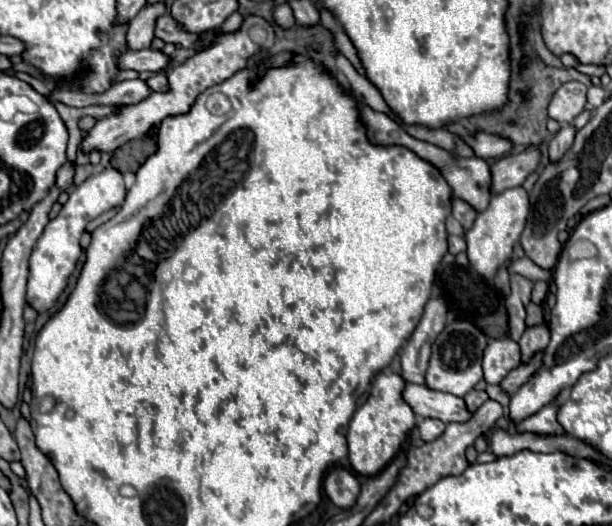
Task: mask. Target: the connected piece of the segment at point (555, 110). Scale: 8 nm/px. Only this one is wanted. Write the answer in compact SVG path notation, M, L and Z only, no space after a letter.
M582 82L562 84L550 100L548 116L560 124L570 124L586 108L586 86Z

